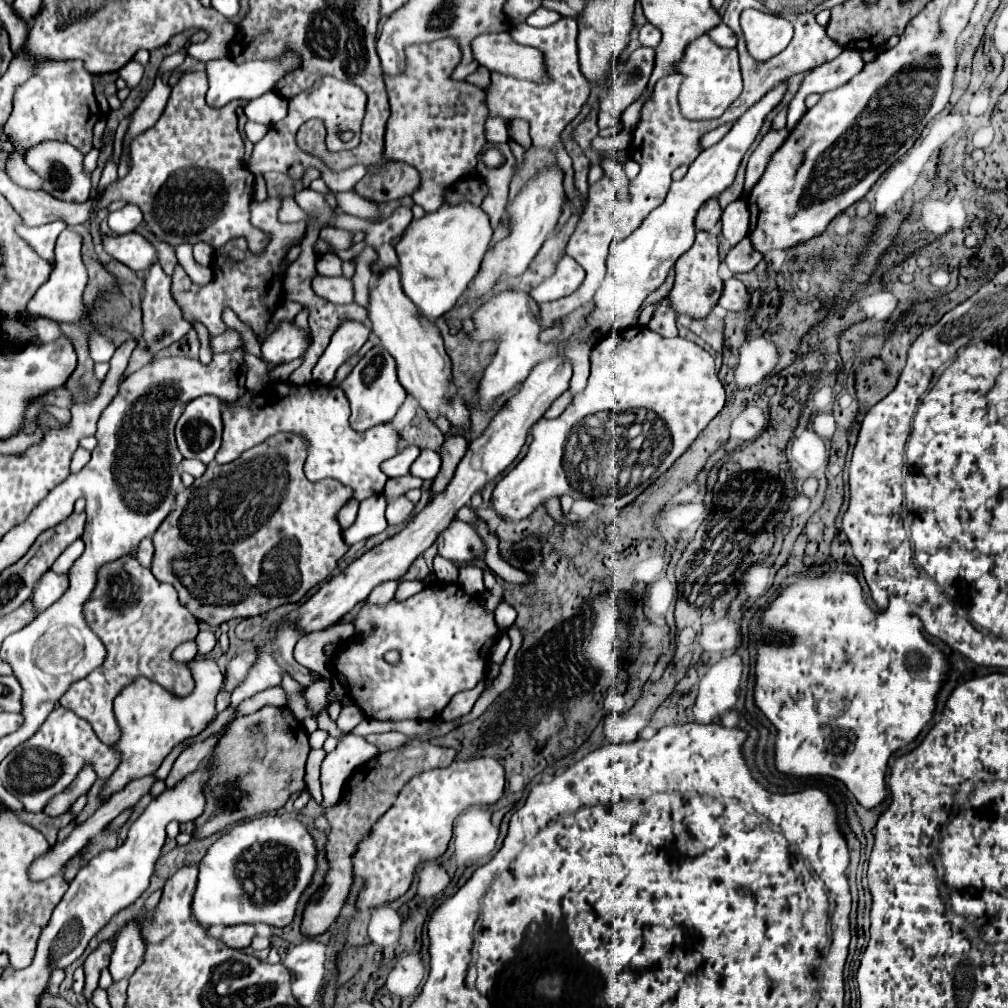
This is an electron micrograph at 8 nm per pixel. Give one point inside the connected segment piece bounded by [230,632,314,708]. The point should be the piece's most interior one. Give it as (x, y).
(271, 670)

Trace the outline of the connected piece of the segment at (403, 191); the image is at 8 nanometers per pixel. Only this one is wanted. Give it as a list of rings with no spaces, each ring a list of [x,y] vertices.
[[[386,164],[378,176],[364,176],[360,184],[356,184],[356,192],[374,202],[398,200],[402,196],[410,196],[420,186],[420,174],[416,168],[408,164]]]

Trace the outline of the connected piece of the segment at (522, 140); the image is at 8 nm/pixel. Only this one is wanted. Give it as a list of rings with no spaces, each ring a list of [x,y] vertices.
[[[512,120],[508,124],[508,134],[512,136],[512,140],[516,140],[524,150],[532,148],[532,138],[528,134],[528,124],[524,120]]]

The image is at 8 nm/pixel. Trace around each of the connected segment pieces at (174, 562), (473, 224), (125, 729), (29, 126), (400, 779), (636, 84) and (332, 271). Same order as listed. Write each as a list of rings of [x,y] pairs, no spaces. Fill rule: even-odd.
[[[294,432],[276,434],[230,464],[210,462],[204,476],[196,478],[190,488],[184,488],[176,496],[168,520],[164,520],[154,534],[156,552],[152,574],[160,582],[168,582],[176,588],[180,604],[186,606],[196,620],[208,626],[220,626],[230,618],[258,616],[282,604],[298,604],[310,588],[334,572],[338,560],[346,554],[348,546],[342,540],[338,512],[352,498],[352,488],[338,480],[312,484],[302,470],[306,454],[308,442],[304,436]],[[230,564],[236,566],[242,582],[236,582],[232,570],[224,568]]]
[[[468,202],[458,206],[442,204],[440,210],[426,214],[420,220],[412,220],[396,246],[404,294],[426,318],[436,320],[444,316],[448,310],[452,310],[480,270],[490,240],[492,228],[488,216],[484,216],[478,206]]]
[[[192,660],[190,668],[196,680],[196,688],[184,700],[176,700],[174,696],[168,696],[164,688],[152,684],[150,680],[136,680],[136,684],[130,684],[124,692],[120,692],[120,696],[116,696],[114,712],[116,718],[120,720],[122,738],[114,746],[122,752],[122,762],[104,786],[102,792],[104,800],[108,800],[112,792],[124,788],[132,778],[154,774],[174,746],[178,746],[180,742],[192,736],[198,736],[212,720],[214,706],[216,706],[214,698],[222,688],[224,674],[220,672],[214,660]]]
[[[80,60],[68,64],[40,64],[38,74],[16,90],[14,110],[4,124],[4,134],[18,148],[56,138],[68,140],[86,154],[92,148],[92,128],[100,116],[102,112],[94,96],[92,76],[84,70]]]
[[[414,740],[410,744],[396,748],[396,750],[374,756],[372,760],[368,760],[366,764],[358,766],[352,772],[352,776],[348,778],[346,792],[344,792],[342,800],[334,808],[326,810],[326,818],[332,826],[332,830],[328,832],[328,846],[326,846],[330,872],[326,876],[326,884],[322,886],[322,890],[310,900],[310,904],[304,910],[304,918],[302,918],[304,934],[308,934],[308,936],[322,934],[336,920],[336,916],[348,896],[348,888],[352,884],[352,854],[356,852],[358,842],[368,834],[368,828],[372,828],[372,824],[392,806],[400,788],[412,776],[420,774],[420,770],[448,766],[454,760],[454,756],[456,756],[454,748],[444,748],[444,746],[434,746],[430,742],[424,744],[420,740]]]
[[[644,46],[632,52],[630,58],[616,68],[608,86],[608,94],[600,100],[598,128],[620,124],[622,112],[646,88],[652,68],[654,68],[654,48]]]
[[[322,254],[316,262],[316,270],[322,276],[342,276],[342,260],[336,254]]]

